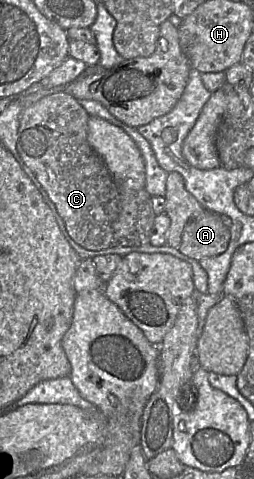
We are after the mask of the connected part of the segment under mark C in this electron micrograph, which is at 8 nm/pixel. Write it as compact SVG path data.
M68 93L44 97L20 116L17 151L63 219L67 238L88 251L150 245L155 220L145 188L119 185L87 140L90 115Z

